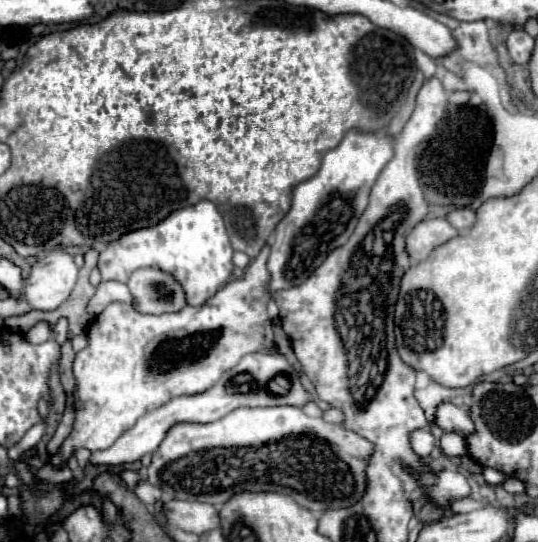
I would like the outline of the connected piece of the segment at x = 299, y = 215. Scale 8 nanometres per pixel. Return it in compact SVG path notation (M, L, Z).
M355 130L323 156L321 170L293 190L291 210L275 228L271 256L267 260L271 272L267 284L269 294L301 286L325 260L331 248L343 246L351 238L359 216L367 208L371 188L391 158L393 138L385 134L359 134Z

